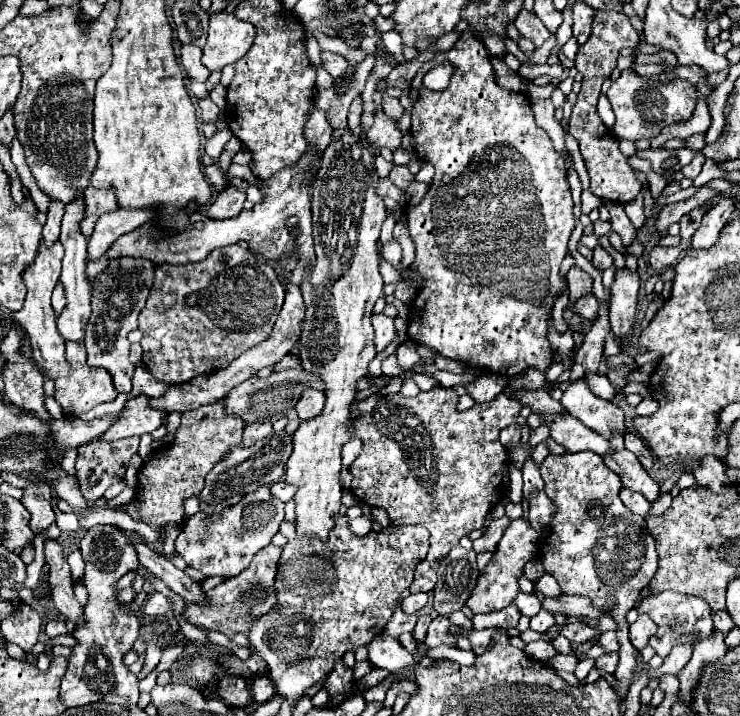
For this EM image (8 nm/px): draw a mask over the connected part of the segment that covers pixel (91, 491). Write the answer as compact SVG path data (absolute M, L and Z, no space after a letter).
M139 437L121 439L115 443L91 441L77 451L77 477L81 493L87 501L97 501L103 493L123 479L123 471L129 465L131 455L139 447Z

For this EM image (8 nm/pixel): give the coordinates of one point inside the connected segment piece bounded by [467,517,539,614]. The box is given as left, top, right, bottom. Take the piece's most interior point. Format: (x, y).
(494, 591)

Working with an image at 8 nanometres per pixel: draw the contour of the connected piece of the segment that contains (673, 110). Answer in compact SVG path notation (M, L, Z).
M627 69L621 73L621 77L609 87L607 97L611 101L613 113L615 113L615 127L613 135L619 139L651 139L659 135L659 131L665 125L671 125L675 121L689 119L695 109L695 87L683 79L675 79L669 85L661 85L657 81L639 77L633 69Z

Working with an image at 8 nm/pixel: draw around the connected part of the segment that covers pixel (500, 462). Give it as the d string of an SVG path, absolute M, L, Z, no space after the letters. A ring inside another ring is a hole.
M435 387L435 389L431 389L431 391L421 391L419 395L409 397L409 399L405 399L405 397L397 395L397 393L395 393L395 395L385 395L385 397L375 397L375 395L371 395L371 397L363 399L363 401L359 403L359 411L361 411L361 419L359 419L357 423L353 423L353 427L355 427L355 435L363 439L363 451L361 451L361 455L359 455L359 457L351 463L351 467L349 467L349 471L351 471L351 475L353 475L351 491L353 491L353 495L355 495L357 499L361 499L363 503L367 503L369 507L383 507L383 509L387 511L393 527L423 525L423 527L431 533L429 553L427 553L427 557L415 567L415 581L413 581L411 587L409 587L411 593L431 591L431 589L435 587L435 583L437 583L437 567L441 565L441 561L449 555L449 551L451 551L455 545L459 545L459 539L461 539L463 535L469 535L473 529L481 529L481 527L483 527L483 523L485 523L489 511L493 509L493 505L503 499L503 497L493 497L493 495L503 495L503 493L507 491L507 481L505 481L505 477L507 477L509 455L507 455L505 447L499 443L499 431L501 431L503 427L511 425L511 423L523 423L523 417L519 415L519 411L521 411L521 401L515 399L515 397L511 397L511 395L507 395L507 393L499 393L499 395L497 395L493 401L489 401L489 403L475 403L471 409L459 411L459 409L457 409L457 393L455 393L455 389L453 389L453 387L449 387L449 389L445 389L445 387Z

